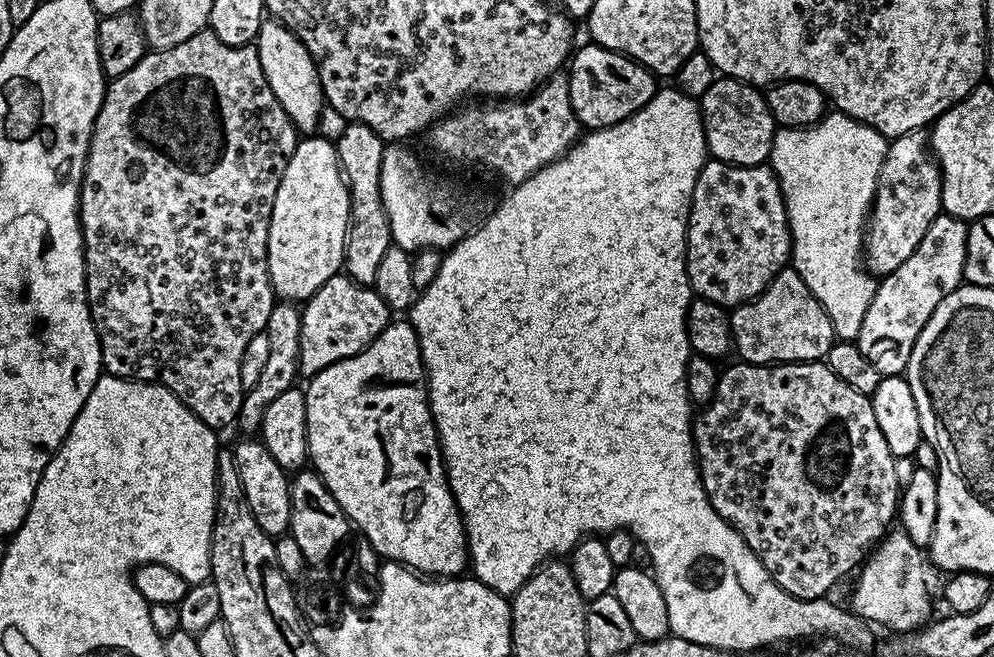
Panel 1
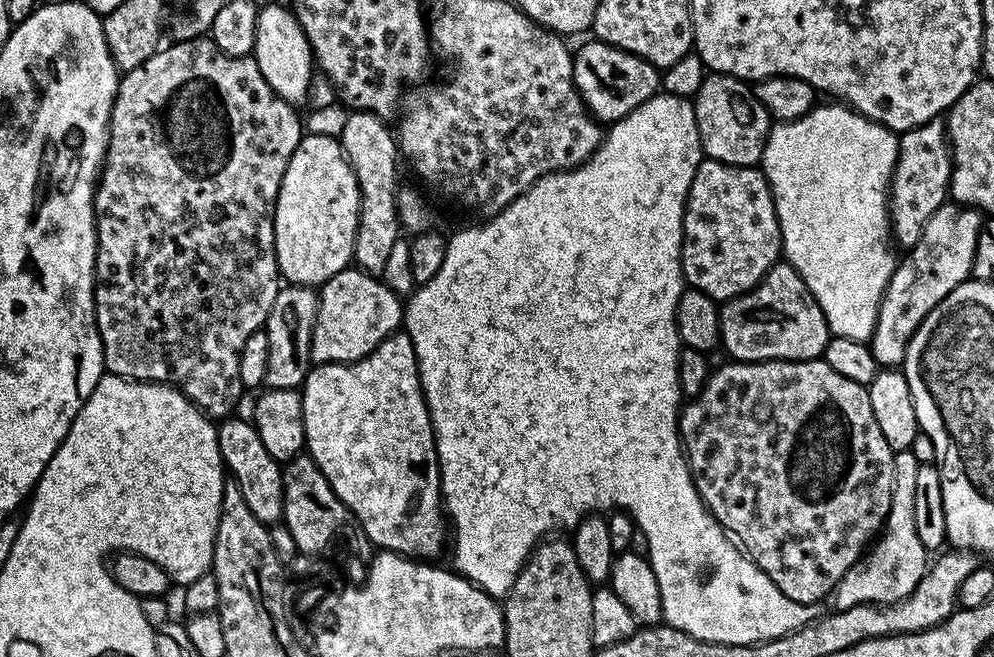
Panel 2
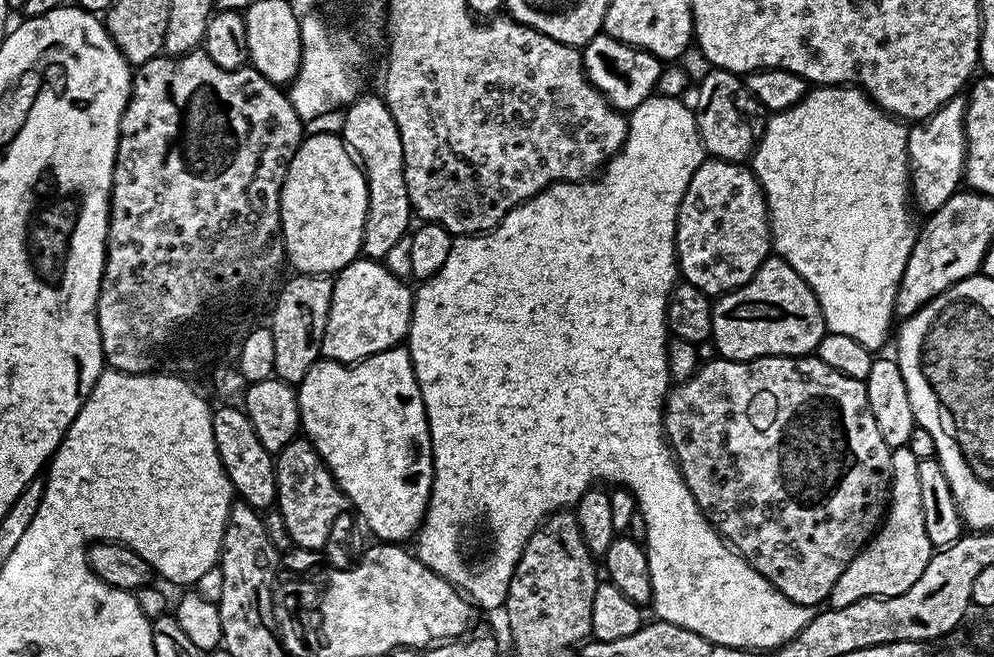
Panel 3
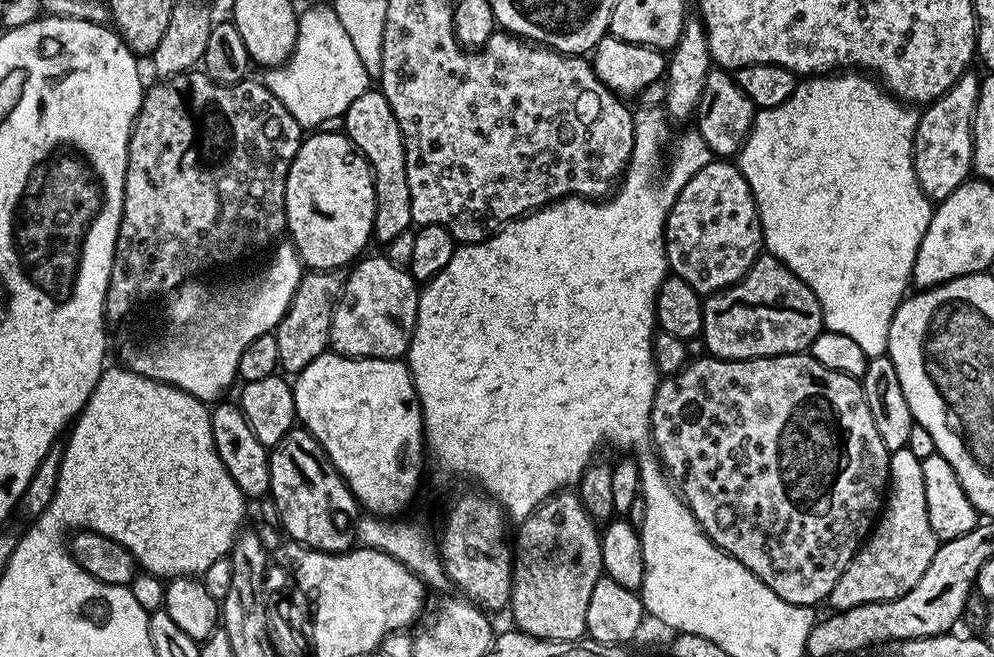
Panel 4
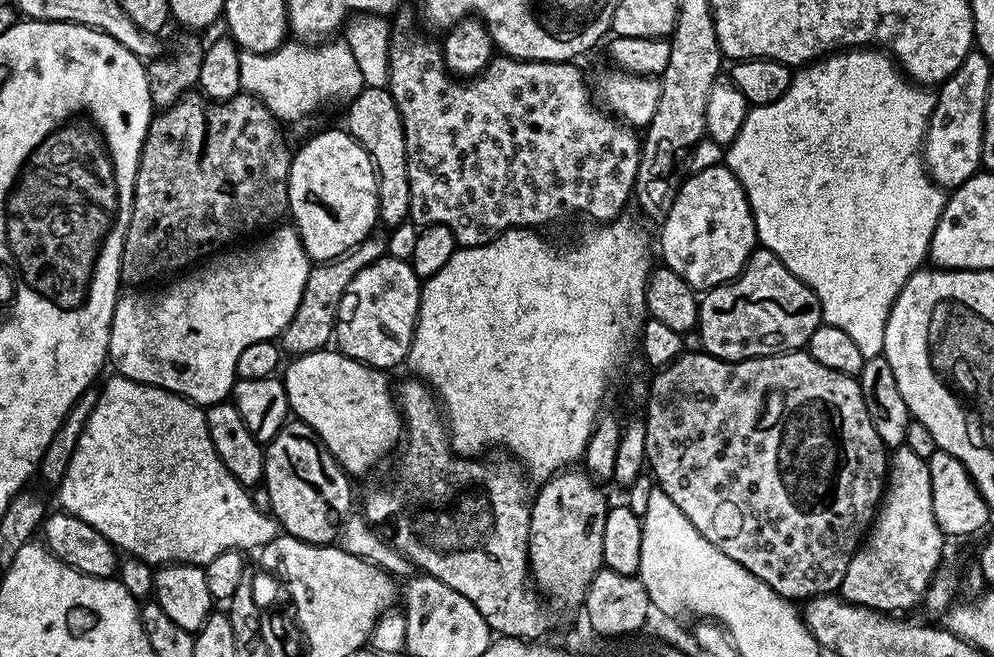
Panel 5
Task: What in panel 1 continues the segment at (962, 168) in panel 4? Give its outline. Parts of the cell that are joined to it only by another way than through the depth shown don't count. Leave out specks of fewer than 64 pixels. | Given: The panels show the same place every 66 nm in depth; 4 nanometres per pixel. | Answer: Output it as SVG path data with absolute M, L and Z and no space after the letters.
M923 128L891 137L886 158L882 162L882 170L876 179L876 193L872 199L864 230L862 263L873 277L883 278L898 270L898 266L902 266L902 262L906 262L906 258L910 258L914 250L918 250L918 242L922 242L922 238L926 238L926 230L930 230L930 222L934 222L934 218L941 215L940 166L930 155L929 148L930 136Z

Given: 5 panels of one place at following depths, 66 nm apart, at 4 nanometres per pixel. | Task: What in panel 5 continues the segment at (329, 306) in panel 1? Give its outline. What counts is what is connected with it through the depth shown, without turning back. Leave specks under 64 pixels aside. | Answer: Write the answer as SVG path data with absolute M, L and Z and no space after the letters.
M386 255L380 260L375 260L370 266L358 270L354 274L354 282L346 286L342 294L342 302L338 302L336 315L336 331L334 344L345 356L354 358L358 362L368 364L371 368L393 370L399 364L403 365L408 359L408 351L416 333L416 319L420 313L421 277L417 276L411 263Z

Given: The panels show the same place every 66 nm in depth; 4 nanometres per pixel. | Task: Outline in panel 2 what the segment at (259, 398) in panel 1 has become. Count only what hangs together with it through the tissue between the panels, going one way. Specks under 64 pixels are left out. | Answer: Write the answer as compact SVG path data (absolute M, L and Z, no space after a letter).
M285 283L280 289L274 306L266 318L262 331L266 334L269 352L266 353L266 374L263 387L299 389L307 378L312 355L310 342L314 334L314 322L318 318L320 297L315 287L306 284Z

